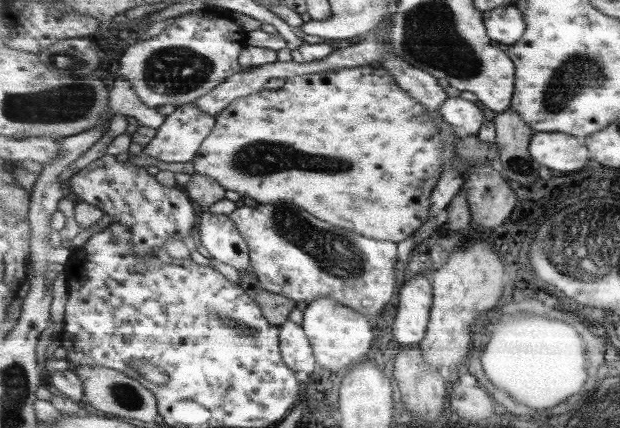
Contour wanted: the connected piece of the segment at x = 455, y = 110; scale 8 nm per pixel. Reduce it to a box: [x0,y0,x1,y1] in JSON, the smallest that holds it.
[441,96,485,135]

